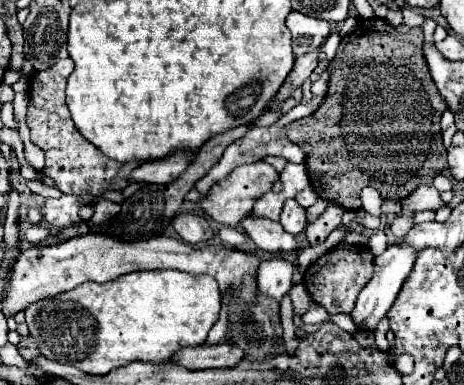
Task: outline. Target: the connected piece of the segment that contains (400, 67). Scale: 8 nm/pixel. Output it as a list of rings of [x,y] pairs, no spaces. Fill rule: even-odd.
[[[373,17],[361,19],[353,33],[339,43],[335,59],[329,63],[329,91],[319,109],[301,121],[291,123],[287,133],[305,151],[305,167],[311,187],[321,199],[335,201],[349,211],[361,209],[359,193],[371,185],[379,189],[383,199],[405,199],[419,185],[433,185],[433,177],[447,167],[445,147],[441,139],[441,115],[447,109],[439,95],[423,55],[423,31],[417,27],[393,27],[387,21]]]

